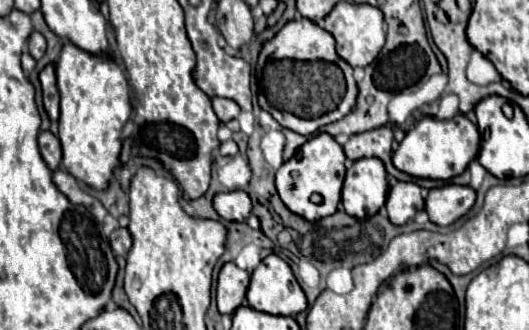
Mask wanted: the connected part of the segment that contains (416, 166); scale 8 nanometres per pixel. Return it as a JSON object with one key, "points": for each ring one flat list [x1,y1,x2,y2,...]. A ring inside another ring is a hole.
{"points":[[457,114,453,120,447,122,437,118,423,118,405,134,403,142,393,152,393,164,413,178,451,180,467,170,471,160,479,156,479,150,481,150,479,130,465,114]]}

